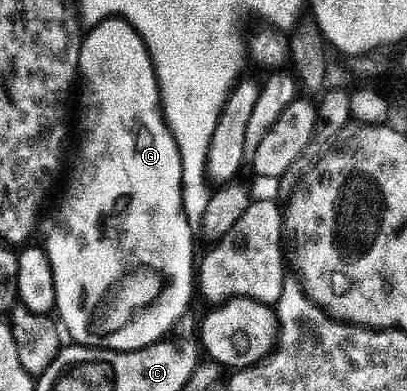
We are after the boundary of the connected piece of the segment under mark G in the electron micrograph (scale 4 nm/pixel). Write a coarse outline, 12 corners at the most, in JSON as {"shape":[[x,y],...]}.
{"shape":[[131,23],[81,39],[81,115],[45,230],[83,346],[162,341],[194,227]]}

